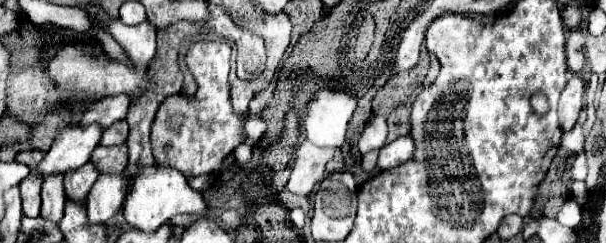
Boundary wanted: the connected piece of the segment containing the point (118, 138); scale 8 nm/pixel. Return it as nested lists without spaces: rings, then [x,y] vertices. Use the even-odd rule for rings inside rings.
[[[117,121],[117,123],[113,123],[111,127],[103,129],[103,135],[101,135],[101,141],[99,141],[99,145],[103,145],[103,147],[121,145],[121,143],[125,143],[125,139],[127,139],[127,133],[129,133],[127,121]]]

